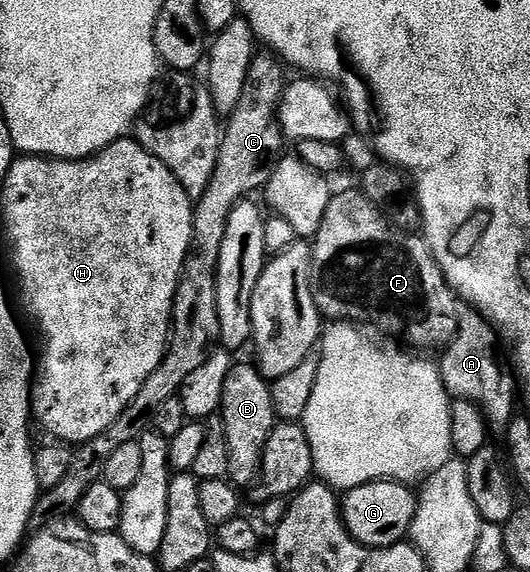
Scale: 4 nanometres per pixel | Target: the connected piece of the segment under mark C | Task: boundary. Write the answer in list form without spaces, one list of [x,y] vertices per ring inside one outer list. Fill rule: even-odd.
[[[269,51],[255,52],[248,67],[247,79],[244,80],[244,91],[240,92],[240,103],[228,116],[222,130],[220,155],[216,159],[216,171],[212,171],[212,183],[208,191],[194,205],[194,222],[192,223],[192,243],[184,259],[182,278],[174,296],[174,306],[170,316],[170,339],[164,359],[140,387],[140,395],[120,411],[116,423],[108,427],[96,439],[86,441],[72,452],[72,463],[64,479],[56,487],[39,492],[38,502],[30,516],[29,528],[37,531],[48,523],[61,521],[77,514],[80,499],[92,483],[102,480],[104,467],[108,459],[123,443],[138,440],[154,424],[156,410],[168,399],[178,396],[180,387],[200,363],[209,357],[220,342],[220,315],[216,311],[216,275],[220,259],[220,243],[224,241],[228,219],[240,202],[247,200],[257,191],[265,190],[274,167],[283,152],[284,138],[282,128],[278,125],[278,104],[288,84],[287,70],[283,62]]]

